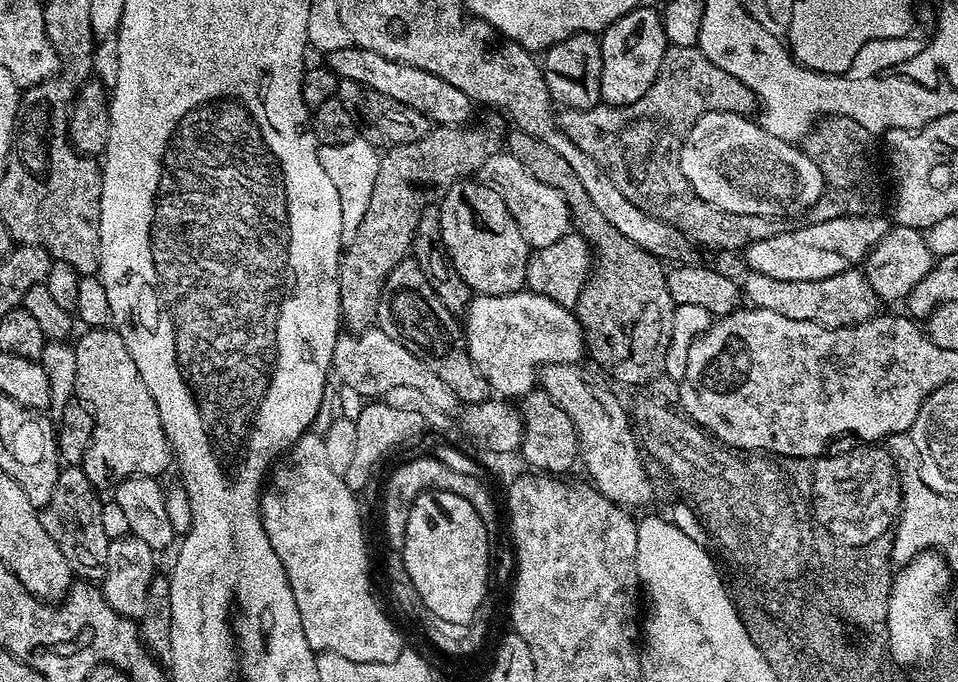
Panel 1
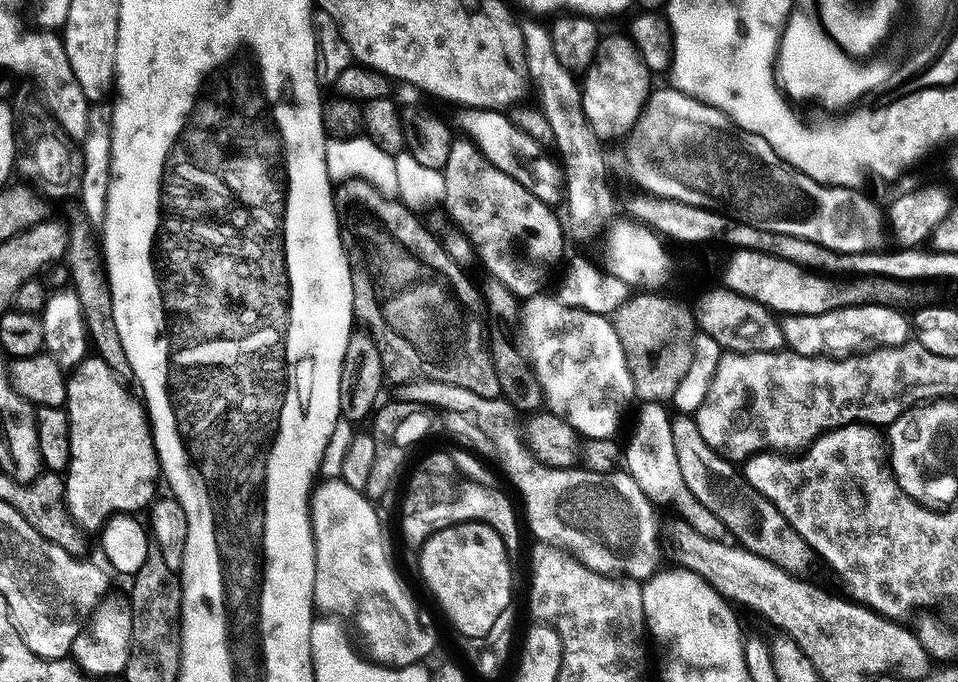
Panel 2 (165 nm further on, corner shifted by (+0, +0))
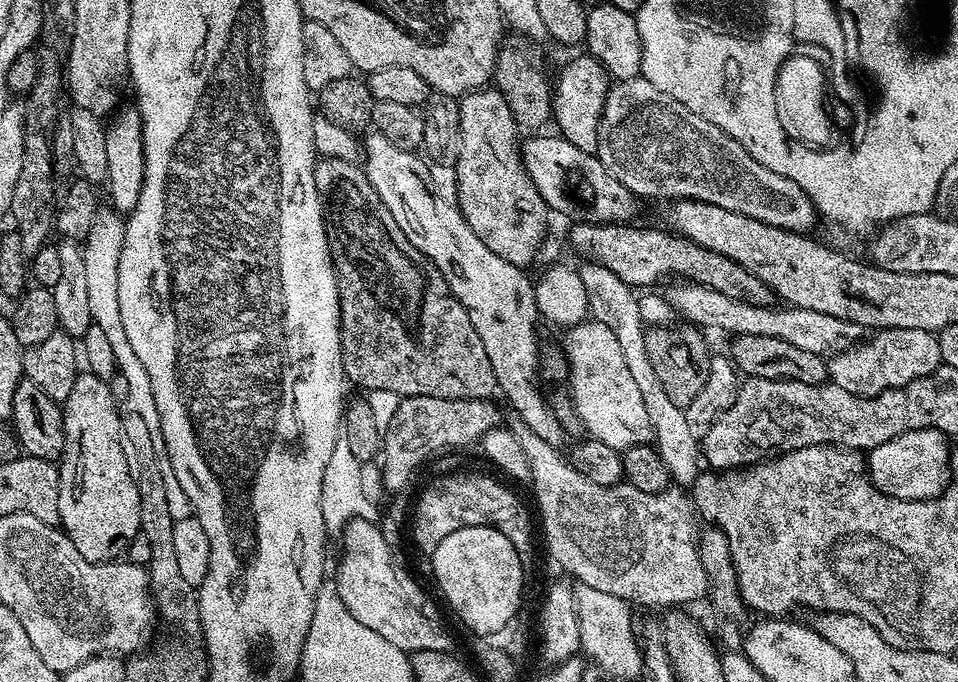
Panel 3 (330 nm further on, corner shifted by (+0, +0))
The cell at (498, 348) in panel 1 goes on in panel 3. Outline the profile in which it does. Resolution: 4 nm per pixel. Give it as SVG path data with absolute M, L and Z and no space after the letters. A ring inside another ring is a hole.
M591 318L581 324L569 327L563 334L562 347L568 358L568 388L572 393L573 410L585 424L587 435L594 440L606 442L606 446L623 450L634 448L639 444L652 444L653 431L650 417L646 414L645 403L642 402L641 391L637 383L626 368L626 361L622 356L622 349L618 346L618 339L609 327Z

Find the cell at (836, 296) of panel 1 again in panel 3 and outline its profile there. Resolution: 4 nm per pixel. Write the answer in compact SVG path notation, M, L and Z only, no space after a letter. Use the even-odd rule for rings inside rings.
M886 328L877 331L868 341L837 352L827 361L828 380L859 396L877 396L891 388L905 388L910 382L928 376L941 367L935 335L926 330Z

